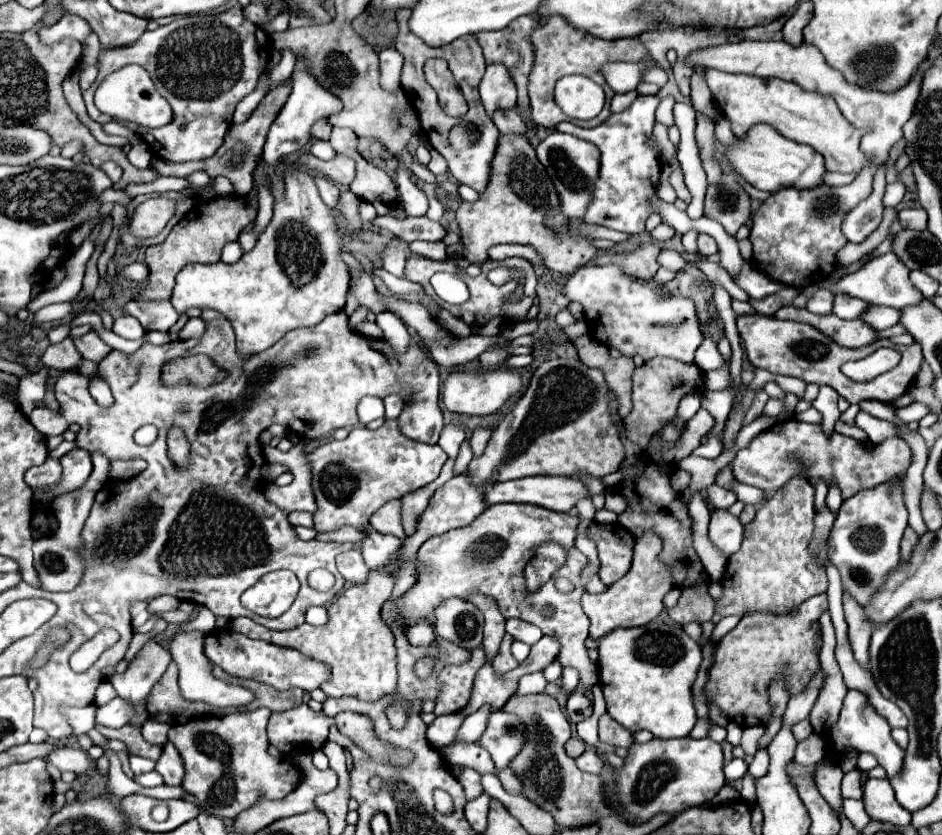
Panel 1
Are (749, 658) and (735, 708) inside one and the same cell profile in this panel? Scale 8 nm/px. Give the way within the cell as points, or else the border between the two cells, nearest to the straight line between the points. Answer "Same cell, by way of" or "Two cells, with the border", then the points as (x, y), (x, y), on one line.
Same cell, by way of (740, 704)

